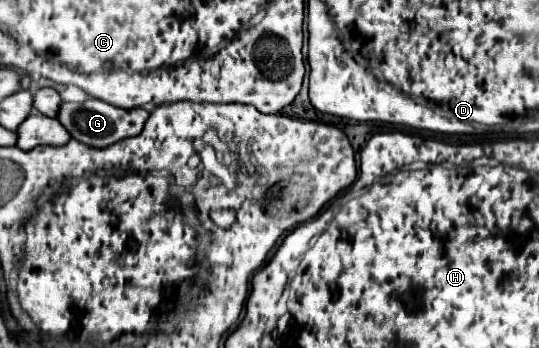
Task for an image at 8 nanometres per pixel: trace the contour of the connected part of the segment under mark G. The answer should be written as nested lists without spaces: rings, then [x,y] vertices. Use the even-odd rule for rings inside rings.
[[[90,99],[84,105],[80,105],[80,103],[64,103],[60,113],[58,113],[58,121],[68,129],[68,133],[76,141],[80,141],[80,143],[84,143],[88,147],[96,147],[96,149],[102,149],[102,147],[118,143],[118,141],[122,141],[126,137],[138,135],[148,117],[150,117],[150,113],[144,107],[122,109],[122,107],[110,105],[110,103],[100,101],[100,99]]]

